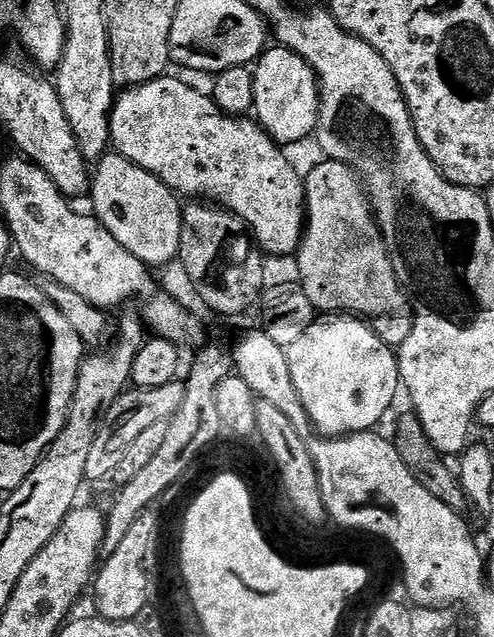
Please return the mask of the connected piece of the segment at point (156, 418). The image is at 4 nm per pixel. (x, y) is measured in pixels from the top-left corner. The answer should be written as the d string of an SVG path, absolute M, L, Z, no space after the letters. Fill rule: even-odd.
M179 379L171 380L166 386L154 386L153 388L129 387L121 396L117 396L115 402L101 416L94 442L90 446L90 454L86 458L85 481L104 480L115 473L118 462L122 462L122 454L126 454L130 442L138 438L154 422L169 421L172 415L182 406L184 386Z

